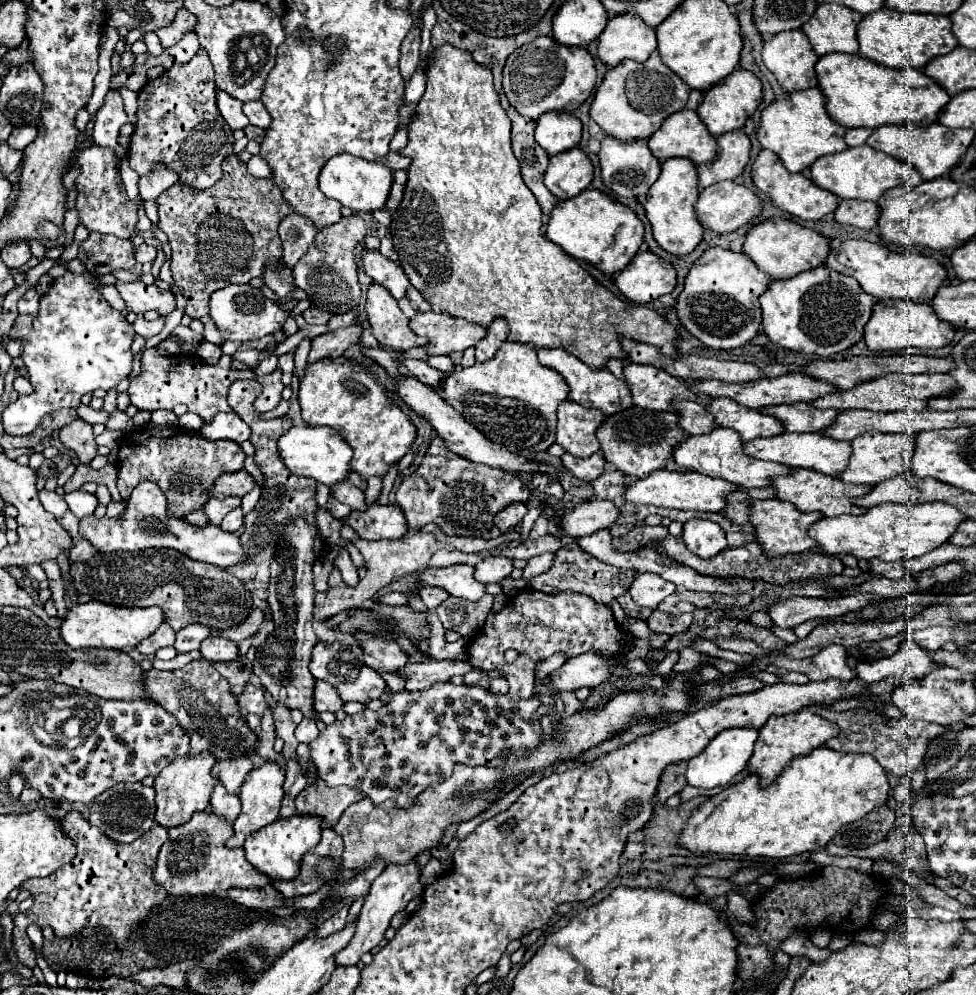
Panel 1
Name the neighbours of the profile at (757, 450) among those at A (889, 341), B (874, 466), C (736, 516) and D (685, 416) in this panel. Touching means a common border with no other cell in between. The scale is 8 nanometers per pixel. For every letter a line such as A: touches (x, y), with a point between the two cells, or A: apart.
A: apart
B: touches (848, 458)
C: apart
D: apart

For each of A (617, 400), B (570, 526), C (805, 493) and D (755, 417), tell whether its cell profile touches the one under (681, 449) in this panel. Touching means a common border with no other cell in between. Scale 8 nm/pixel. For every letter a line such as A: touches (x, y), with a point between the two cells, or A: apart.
A: apart
B: apart
C: touches (779, 475)
D: touches (733, 430)

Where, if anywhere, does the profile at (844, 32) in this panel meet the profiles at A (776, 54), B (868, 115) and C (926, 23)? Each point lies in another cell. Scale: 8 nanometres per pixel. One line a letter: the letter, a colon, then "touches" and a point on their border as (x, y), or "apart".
A: touches (810, 42)
B: touches (839, 52)
C: touches (856, 35)

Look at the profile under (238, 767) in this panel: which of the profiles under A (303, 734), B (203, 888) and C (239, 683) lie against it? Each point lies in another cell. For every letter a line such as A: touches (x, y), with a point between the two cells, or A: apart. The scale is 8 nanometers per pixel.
A: apart
B: apart
C: apart

